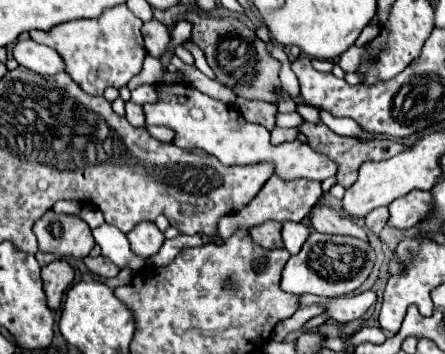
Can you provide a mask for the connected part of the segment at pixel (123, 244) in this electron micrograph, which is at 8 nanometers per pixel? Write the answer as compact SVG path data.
M102 224L102 226L94 228L92 232L94 232L96 244L102 248L102 254L106 258L110 258L118 268L130 268L136 272L142 266L146 266L146 260L140 256L134 256L134 252L130 250L130 242L128 242L126 234L122 234L114 226Z

